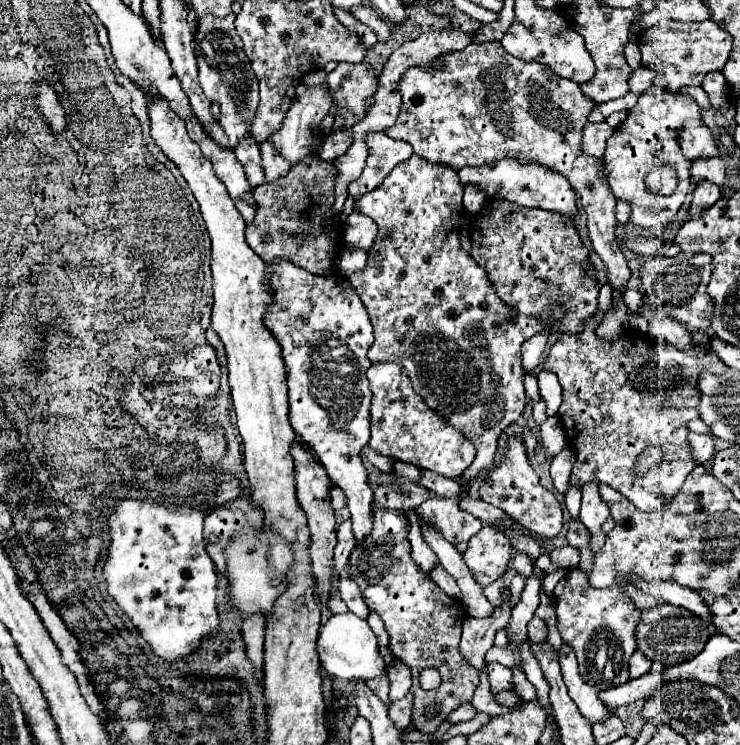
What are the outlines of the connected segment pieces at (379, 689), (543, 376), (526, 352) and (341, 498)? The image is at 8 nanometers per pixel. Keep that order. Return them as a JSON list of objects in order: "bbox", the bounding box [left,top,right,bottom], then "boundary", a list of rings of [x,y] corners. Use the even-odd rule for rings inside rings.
[{"bbox":[367,676,391,706],"boundary":[[[385,676],[383,678],[367,680],[367,686],[375,692],[375,696],[379,700],[385,700],[385,706],[391,706],[391,700],[389,700],[389,680]]]},{"bbox":[537,370,561,416],"boundary":[[[541,370],[537,374],[537,380],[539,380],[541,396],[547,402],[547,416],[555,416],[561,406],[561,384],[557,382],[557,376],[547,370]]]},{"bbox":[523,332,549,372],"boundary":[[[539,332],[537,336],[531,336],[523,344],[523,366],[525,366],[525,372],[533,372],[541,364],[541,356],[545,352],[547,342],[549,342],[549,334],[547,332]]]},{"bbox":[330,485,347,510],"boundary":[[[335,485],[330,489],[330,498],[330,503],[334,510],[347,507],[347,498],[345,494]]]}]

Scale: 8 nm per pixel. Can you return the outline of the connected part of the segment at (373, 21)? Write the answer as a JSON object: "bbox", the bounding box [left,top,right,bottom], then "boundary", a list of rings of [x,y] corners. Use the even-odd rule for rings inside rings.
{"bbox":[353,6,391,40],"boundary":[[[359,6],[359,8],[353,8],[353,16],[359,20],[359,22],[363,22],[363,24],[367,24],[375,34],[377,34],[377,38],[379,40],[387,40],[389,36],[391,36],[391,26],[379,16],[379,12],[375,12],[371,6]]]}

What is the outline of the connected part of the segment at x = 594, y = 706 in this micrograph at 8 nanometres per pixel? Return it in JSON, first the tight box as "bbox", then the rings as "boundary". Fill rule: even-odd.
{"bbox":[559,644,613,726],"boundary":[[[565,644],[559,650],[559,664],[561,664],[561,672],[563,672],[563,682],[569,688],[569,696],[577,704],[583,718],[591,726],[597,722],[609,720],[609,716],[613,712],[609,708],[605,708],[605,704],[601,704],[599,690],[581,680],[579,670],[577,670],[577,658],[575,658],[573,650]]]}

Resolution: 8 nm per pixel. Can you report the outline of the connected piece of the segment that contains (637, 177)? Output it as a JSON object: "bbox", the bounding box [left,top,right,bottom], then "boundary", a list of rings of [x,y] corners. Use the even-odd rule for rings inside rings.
{"bbox":[603,86,701,228],"boundary":[[[651,86],[645,94],[639,96],[637,104],[627,112],[627,120],[615,128],[615,134],[607,140],[607,150],[603,156],[605,178],[617,200],[625,200],[631,206],[629,222],[641,228],[663,228],[667,226],[677,210],[683,206],[689,186],[691,186],[691,160],[683,156],[681,146],[677,144],[677,130],[685,120],[699,120],[701,108],[689,94],[667,92],[661,86]],[[655,166],[671,166],[677,172],[677,188],[671,196],[653,194],[645,178],[653,172]]]}

